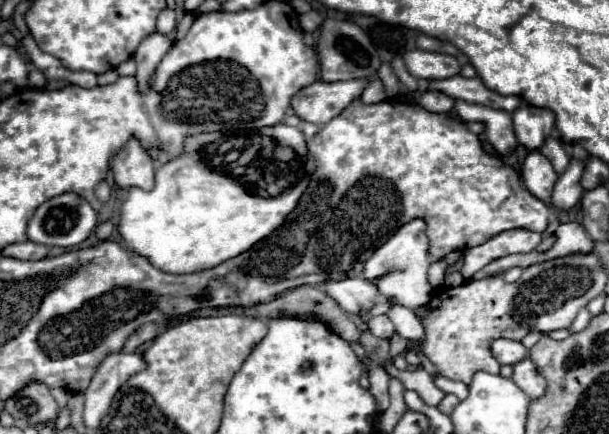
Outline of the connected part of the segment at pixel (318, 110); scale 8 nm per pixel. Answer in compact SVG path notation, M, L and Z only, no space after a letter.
M367 79L335 81L335 83L315 81L313 85L301 89L297 97L293 97L291 107L301 121L325 125L333 117L341 115L343 109L347 109L355 99L359 99L367 83L369 83Z

